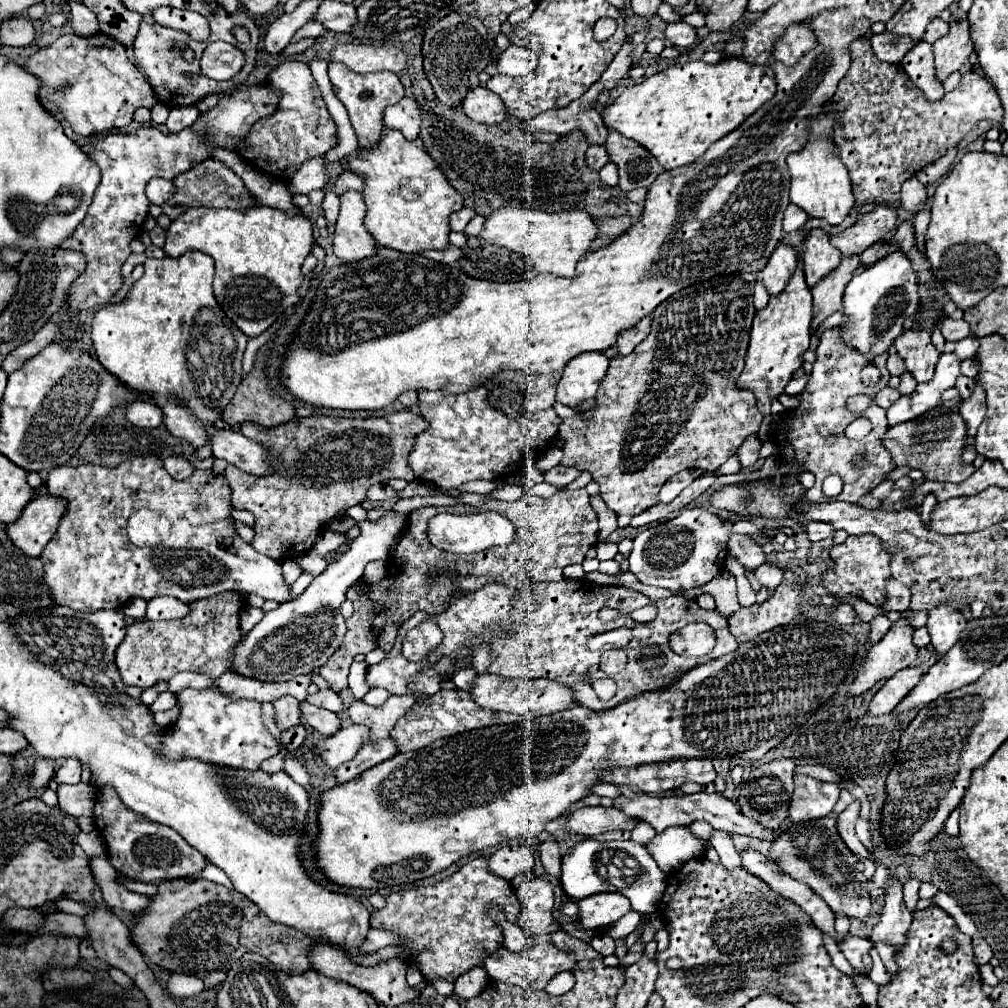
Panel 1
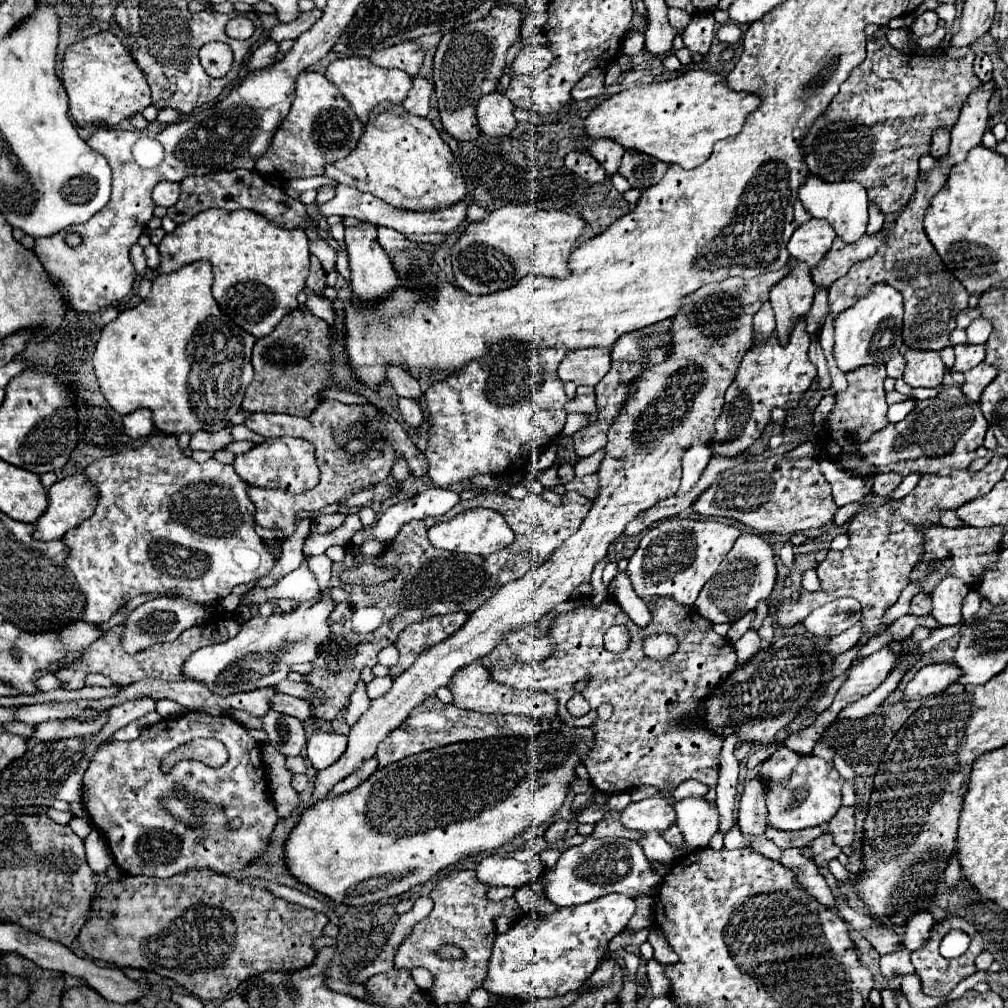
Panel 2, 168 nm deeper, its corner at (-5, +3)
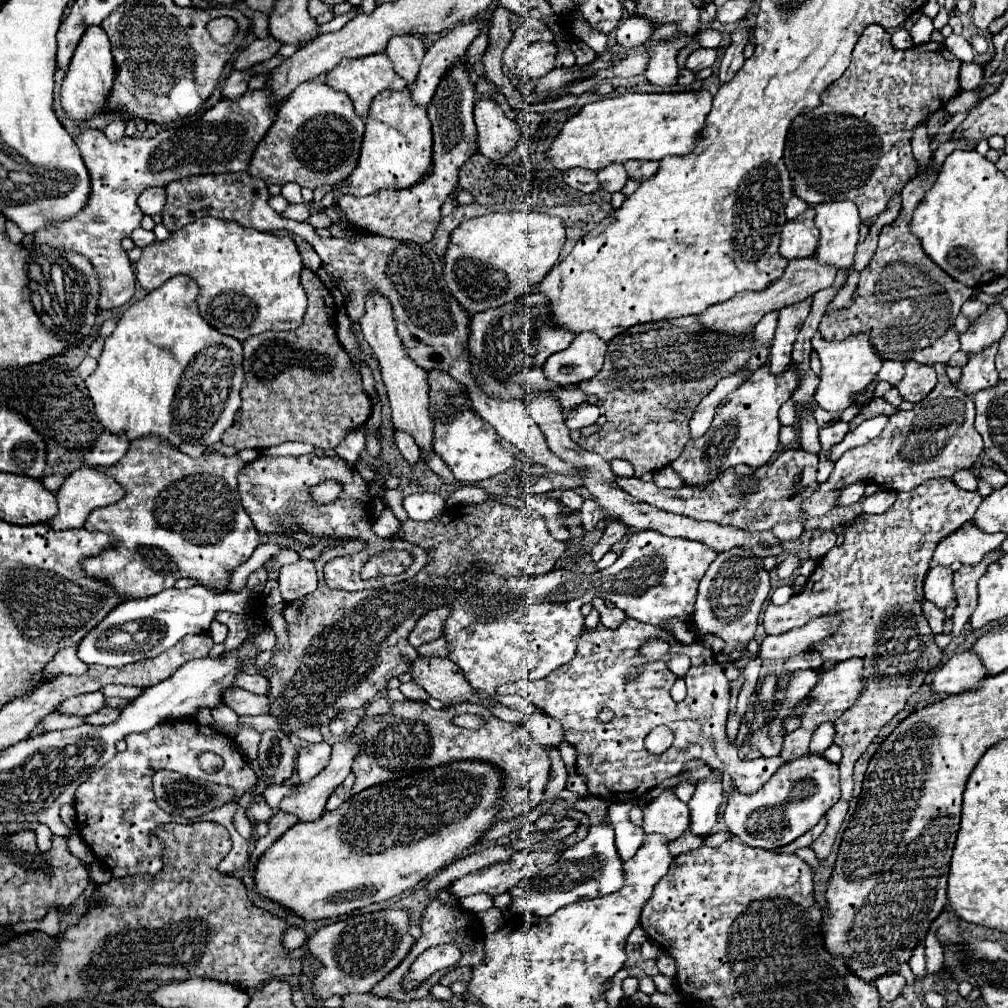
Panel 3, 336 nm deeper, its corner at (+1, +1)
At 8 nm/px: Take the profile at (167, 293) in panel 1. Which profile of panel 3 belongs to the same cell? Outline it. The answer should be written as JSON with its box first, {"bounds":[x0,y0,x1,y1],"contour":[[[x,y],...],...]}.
{"bounds":[86,276,244,448],"contour":[[[174,276],[170,278],[166,284],[162,284],[158,290],[146,294],[140,302],[136,302],[134,306],[130,306],[124,316],[120,318],[120,322],[116,324],[114,332],[106,338],[104,342],[104,350],[102,356],[98,360],[98,368],[96,372],[86,380],[86,388],[90,392],[90,398],[94,402],[94,412],[98,422],[104,426],[104,430],[110,430],[110,434],[126,434],[128,440],[136,440],[136,438],[144,438],[144,436],[160,436],[164,438],[170,446],[178,448],[182,442],[188,444],[200,444],[200,446],[210,446],[214,442],[220,440],[222,432],[228,430],[238,414],[240,408],[240,386],[244,382],[244,372],[242,372],[242,344],[230,336],[222,336],[218,330],[214,330],[212,326],[208,326],[196,308],[196,296],[198,296],[198,284],[190,278],[190,276]]]}

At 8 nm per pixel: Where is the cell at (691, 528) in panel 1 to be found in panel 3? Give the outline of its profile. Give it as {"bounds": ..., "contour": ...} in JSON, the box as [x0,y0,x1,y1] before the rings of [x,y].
{"bounds":[442,530,718,696],"contour":[[[640,530],[628,538],[622,554],[610,568],[594,574],[582,574],[554,566],[552,572],[544,576],[520,576],[502,580],[502,576],[494,576],[494,572],[478,572],[478,584],[474,584],[474,588],[466,588],[466,592],[460,592],[456,596],[454,606],[450,608],[450,616],[444,622],[442,638],[450,640],[448,658],[460,666],[472,688],[494,696],[500,684],[518,680],[540,680],[562,664],[568,664],[574,658],[578,638],[584,632],[584,616],[580,608],[594,598],[618,602],[618,608],[624,610],[626,616],[670,632],[672,620],[692,620],[698,582],[702,580],[706,568],[714,562],[716,556],[718,554],[706,548],[702,542],[668,538],[654,530]]]}

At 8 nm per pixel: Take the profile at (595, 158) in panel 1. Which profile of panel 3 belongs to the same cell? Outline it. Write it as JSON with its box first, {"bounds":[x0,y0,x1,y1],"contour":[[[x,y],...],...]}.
{"bounds":[564,168,600,194],"contour":[[[570,168],[564,172],[564,182],[574,188],[574,190],[580,190],[580,192],[586,192],[586,194],[592,194],[598,190],[600,182],[596,178],[594,172],[586,170],[586,168]]]}

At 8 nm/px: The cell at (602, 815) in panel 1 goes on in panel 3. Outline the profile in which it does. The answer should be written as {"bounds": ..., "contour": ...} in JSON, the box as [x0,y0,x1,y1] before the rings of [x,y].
{"bounds":[644,792,690,840],"contour":[[[662,792],[644,808],[644,832],[660,832],[670,840],[680,838],[690,826],[690,810],[674,792]]]}

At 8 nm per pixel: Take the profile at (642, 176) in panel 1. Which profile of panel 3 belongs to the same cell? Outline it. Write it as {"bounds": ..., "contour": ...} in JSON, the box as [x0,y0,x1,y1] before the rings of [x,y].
{"bounds":[624,160,658,182],"contour":[[[630,160],[624,164],[628,176],[632,180],[638,180],[638,182],[644,182],[648,178],[654,176],[654,172],[658,170],[658,162],[640,162],[640,160]]]}

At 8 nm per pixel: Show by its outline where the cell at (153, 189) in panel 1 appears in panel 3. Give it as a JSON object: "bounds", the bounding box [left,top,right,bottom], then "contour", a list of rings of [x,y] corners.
{"bounds":[138,188,166,216],"contour":[[[146,188],[140,196],[138,196],[138,206],[144,214],[148,216],[154,216],[162,210],[166,202],[166,192],[164,188]]]}

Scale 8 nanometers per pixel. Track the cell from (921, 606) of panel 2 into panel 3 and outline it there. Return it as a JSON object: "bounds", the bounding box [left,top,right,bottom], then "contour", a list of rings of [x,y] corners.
{"bounds":[924,600,946,634],"contour":[[[926,600],[926,602],[924,602],[924,616],[926,616],[932,632],[934,632],[934,634],[942,634],[942,630],[944,630],[944,618],[946,618],[946,616],[944,616],[944,610]]]}

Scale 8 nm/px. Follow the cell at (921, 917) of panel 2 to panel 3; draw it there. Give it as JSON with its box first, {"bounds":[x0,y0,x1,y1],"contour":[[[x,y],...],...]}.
{"bounds":[908,944,926,980],"contour":[[[920,944],[920,946],[914,950],[914,954],[912,954],[912,958],[910,958],[908,966],[910,966],[910,970],[912,970],[912,974],[914,974],[914,978],[916,978],[916,980],[922,980],[922,978],[926,976],[926,964],[924,964],[924,944]]]}

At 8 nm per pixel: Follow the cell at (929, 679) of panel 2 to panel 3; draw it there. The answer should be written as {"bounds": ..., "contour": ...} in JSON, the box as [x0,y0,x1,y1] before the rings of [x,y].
{"bounds":[932,652,986,694],"contour":[[[962,652],[952,656],[936,672],[932,690],[944,694],[962,694],[968,690],[976,690],[982,678],[986,678],[982,660],[978,660],[978,656],[974,656],[972,652]]]}

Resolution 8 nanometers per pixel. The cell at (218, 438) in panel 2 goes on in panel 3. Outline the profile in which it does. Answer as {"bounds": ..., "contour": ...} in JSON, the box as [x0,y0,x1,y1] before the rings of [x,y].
{"bounds":[222,268,372,450],"contour":[[[306,268],[301,272],[301,283],[307,293],[308,305],[304,324],[298,328],[298,332],[264,332],[242,342],[244,386],[240,390],[240,422],[234,422],[234,426],[230,426],[222,434],[222,442],[226,446],[234,446],[236,450],[264,450],[292,440],[308,442],[316,448],[336,448],[346,432],[360,428],[372,412],[372,402],[370,396],[364,392],[362,378],[336,338],[336,302],[330,290],[314,272]]]}

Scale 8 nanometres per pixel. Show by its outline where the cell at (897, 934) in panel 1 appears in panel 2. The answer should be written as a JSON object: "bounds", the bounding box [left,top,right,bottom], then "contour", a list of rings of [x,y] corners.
{"bounds":[880,944,914,978],"contour":[[[900,944],[900,948],[892,954],[886,954],[880,958],[880,968],[882,968],[882,974],[886,978],[892,978],[894,974],[902,976],[902,974],[912,974],[914,972],[914,966],[910,962],[910,952],[906,950],[904,944]]]}

